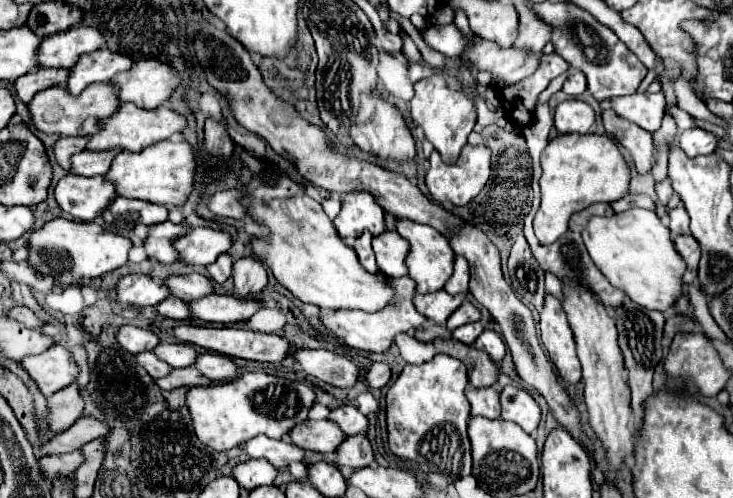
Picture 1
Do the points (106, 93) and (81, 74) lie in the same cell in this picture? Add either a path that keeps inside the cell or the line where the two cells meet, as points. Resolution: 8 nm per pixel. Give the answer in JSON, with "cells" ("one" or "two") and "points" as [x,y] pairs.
{"cells":"two","points":[[63,85],[65,89],[69,90],[69,93],[78,95],[90,84],[111,81]]}

